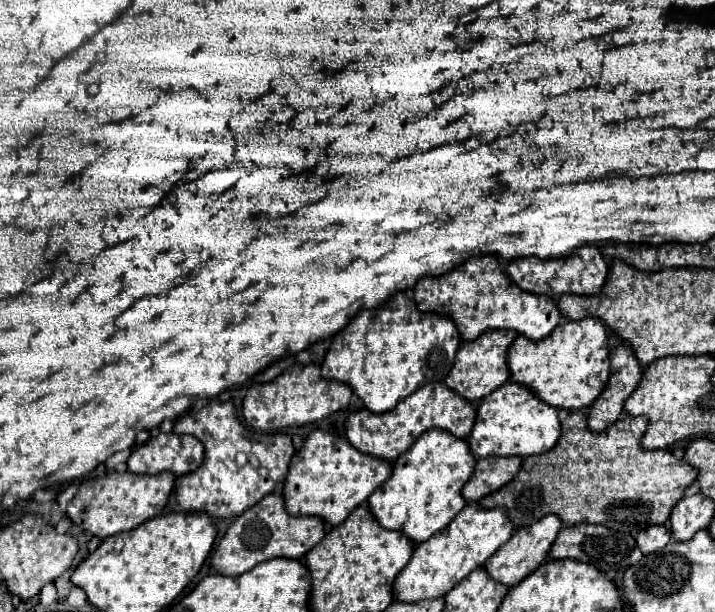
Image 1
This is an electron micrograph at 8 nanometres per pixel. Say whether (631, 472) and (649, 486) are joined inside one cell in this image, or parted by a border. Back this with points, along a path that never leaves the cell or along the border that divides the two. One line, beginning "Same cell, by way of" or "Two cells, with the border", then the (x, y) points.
Same cell, by way of (650, 482)

